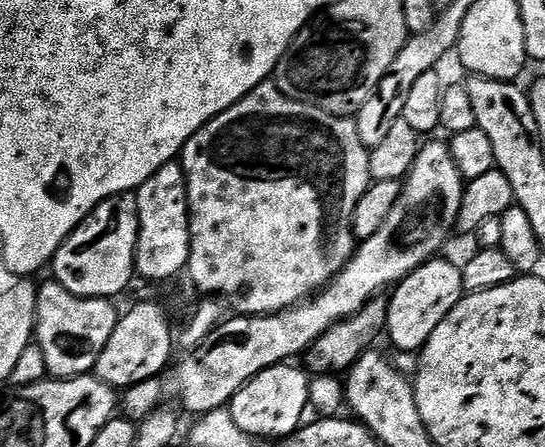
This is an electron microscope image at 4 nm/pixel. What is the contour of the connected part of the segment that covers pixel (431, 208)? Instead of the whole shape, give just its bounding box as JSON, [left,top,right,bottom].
[119,140,466,423]

